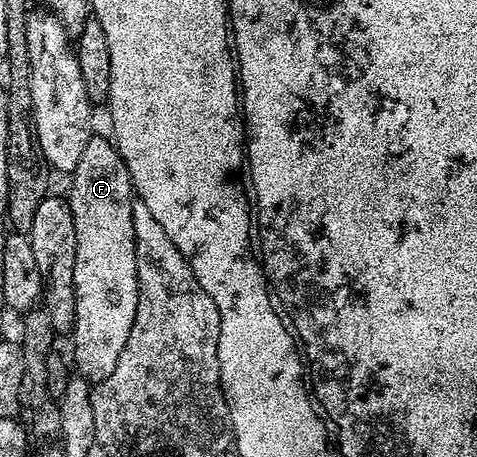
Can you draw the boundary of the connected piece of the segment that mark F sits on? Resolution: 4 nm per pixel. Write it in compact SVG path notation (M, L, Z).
M100 133L93 134L90 141L86 141L86 150L83 151L78 165L70 173L72 188L66 192L68 208L72 210L74 217L74 233L78 237L78 253L76 254L76 264L74 265L74 293L76 294L76 320L70 332L72 338L71 362L74 364L74 371L79 378L87 379L89 384L95 385L106 381L110 373L118 365L118 357L122 357L122 349L126 349L126 337L130 337L130 329L134 325L134 313L138 309L138 277L136 276L136 246L134 245L134 217L132 216L132 204L134 202L134 192L132 189L132 178L126 169L124 159L120 155L115 142L111 138L103 139Z

